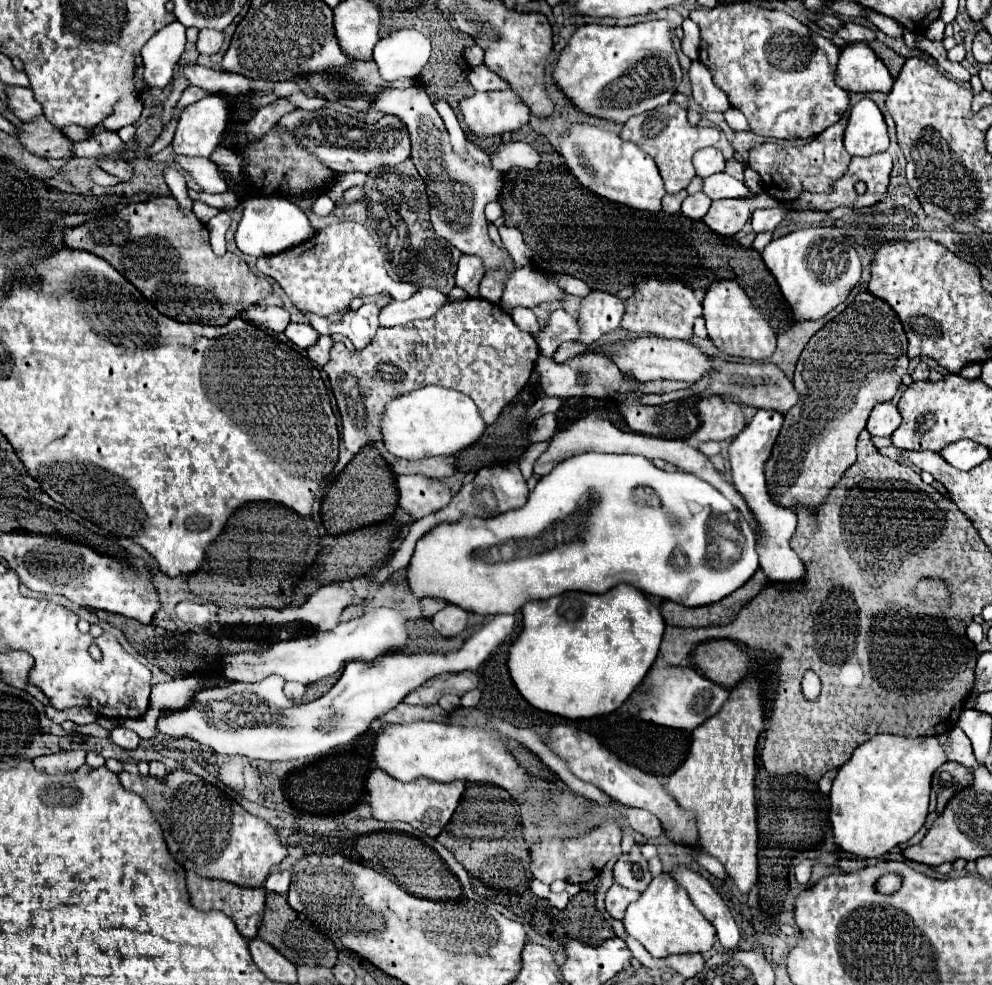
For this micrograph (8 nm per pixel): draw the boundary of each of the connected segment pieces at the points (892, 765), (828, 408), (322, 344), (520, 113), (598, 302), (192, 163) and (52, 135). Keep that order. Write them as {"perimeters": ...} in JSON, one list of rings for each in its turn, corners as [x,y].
{"perimeters":[[[[880,734],[860,744],[850,760],[840,766],[830,790],[830,824],[834,842],[840,850],[858,858],[880,858],[898,844],[908,842],[922,826],[928,814],[930,780],[934,770],[946,762],[946,752],[938,738],[902,738]]],[[[860,292],[842,314],[838,314],[810,338],[810,342],[802,350],[794,374],[794,388],[798,390],[800,400],[784,416],[784,426],[764,468],[766,486],[774,502],[794,510],[802,506],[810,512],[816,512],[816,508],[824,504],[828,492],[844,476],[846,468],[854,464],[856,440],[858,434],[866,428],[872,408],[880,402],[888,402],[894,398],[902,376],[908,370],[906,346],[908,340],[896,312],[870,292]]],[[[320,336],[320,340],[312,348],[308,348],[308,358],[314,360],[316,364],[324,366],[328,362],[328,358],[330,358],[328,356],[330,348],[332,348],[332,338],[330,336]]],[[[514,90],[478,92],[460,102],[466,126],[478,136],[500,136],[528,124],[530,110]]],[[[590,292],[582,298],[578,308],[578,326],[582,328],[580,344],[594,344],[600,336],[612,332],[620,326],[624,316],[624,300],[608,292]]],[[[176,156],[174,162],[182,168],[188,170],[192,174],[192,178],[198,184],[204,184],[202,190],[206,192],[226,192],[226,182],[222,180],[222,176],[218,174],[216,164],[212,164],[208,158],[190,158],[190,156]]],[[[38,116],[22,126],[16,126],[18,142],[38,158],[68,158],[72,156],[72,140],[54,128],[44,116]]]]}

